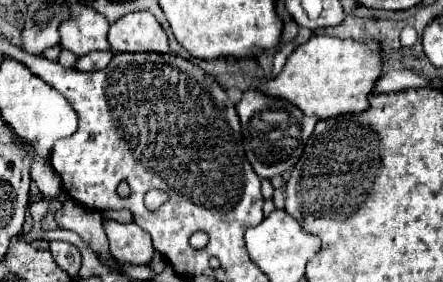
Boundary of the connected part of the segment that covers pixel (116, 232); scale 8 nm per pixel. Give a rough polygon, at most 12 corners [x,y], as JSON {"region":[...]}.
{"region":[[102,219],[118,263],[148,265],[150,235],[136,223]]}

